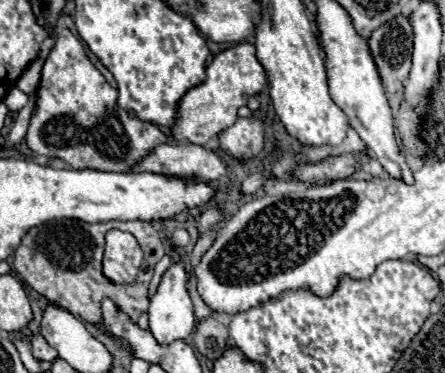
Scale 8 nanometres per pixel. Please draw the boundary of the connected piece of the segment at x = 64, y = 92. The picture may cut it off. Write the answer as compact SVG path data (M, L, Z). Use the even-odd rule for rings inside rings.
M64 27L50 51L40 85L36 89L36 107L26 131L26 145L34 155L44 155L68 163L72 169L130 171L148 157L154 147L168 141L168 135L146 121L140 121L118 107L116 89L92 65L82 43Z

